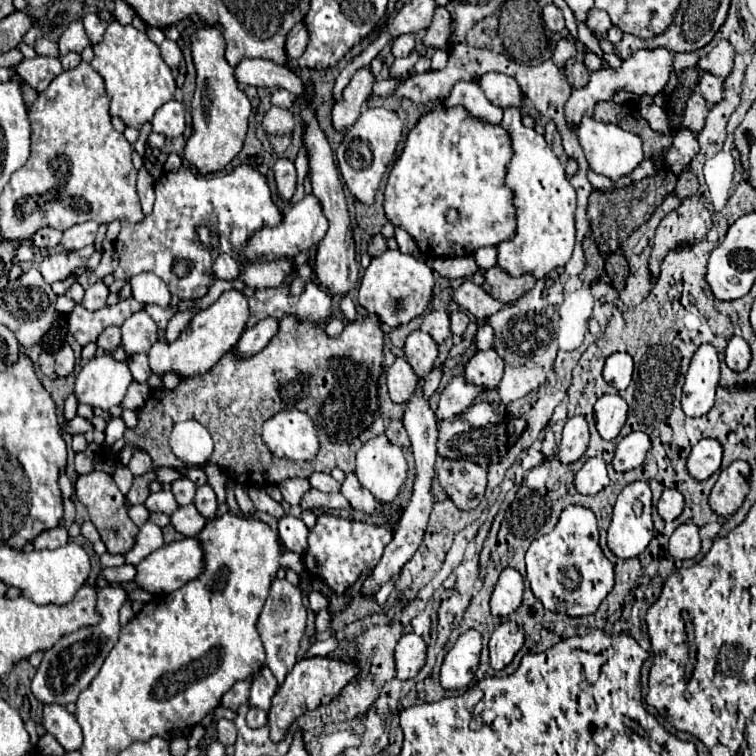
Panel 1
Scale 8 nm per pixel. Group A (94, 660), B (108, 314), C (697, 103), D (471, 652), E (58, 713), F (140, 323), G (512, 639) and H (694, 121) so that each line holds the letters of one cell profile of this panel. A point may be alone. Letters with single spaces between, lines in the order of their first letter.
A
B
C H
D
E
F
G

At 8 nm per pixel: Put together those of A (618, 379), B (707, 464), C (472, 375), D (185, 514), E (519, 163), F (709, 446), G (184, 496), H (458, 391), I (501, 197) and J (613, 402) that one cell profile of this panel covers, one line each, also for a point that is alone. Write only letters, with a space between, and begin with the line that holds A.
A
B F
C
D
E
G
H
I
J

